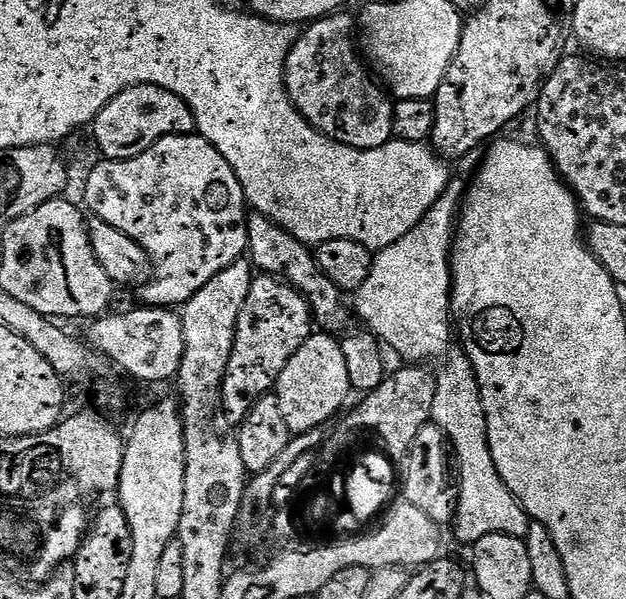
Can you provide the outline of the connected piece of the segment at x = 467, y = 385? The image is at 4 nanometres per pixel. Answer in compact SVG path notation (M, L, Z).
M451 177L450 183L428 212L396 244L377 251L374 254L372 272L368 280L356 291L358 298L354 306L362 317L367 331L378 339L383 347L395 350L406 364L427 364L426 362L442 362L436 373L436 396L432 400L432 422L446 433L446 439L454 450L458 468L458 504L455 519L452 523L457 538L467 546L473 546L484 536L506 534L525 539L530 530L531 519L525 509L515 500L512 492L504 484L500 472L496 472L496 460L492 460L492 448L488 444L488 424L484 416L484 404L480 396L480 388L476 380L476 372L468 360L468 356L458 348L450 350L450 330L452 334L452 315L450 313L450 252L454 241L456 219L468 189L467 179Z

